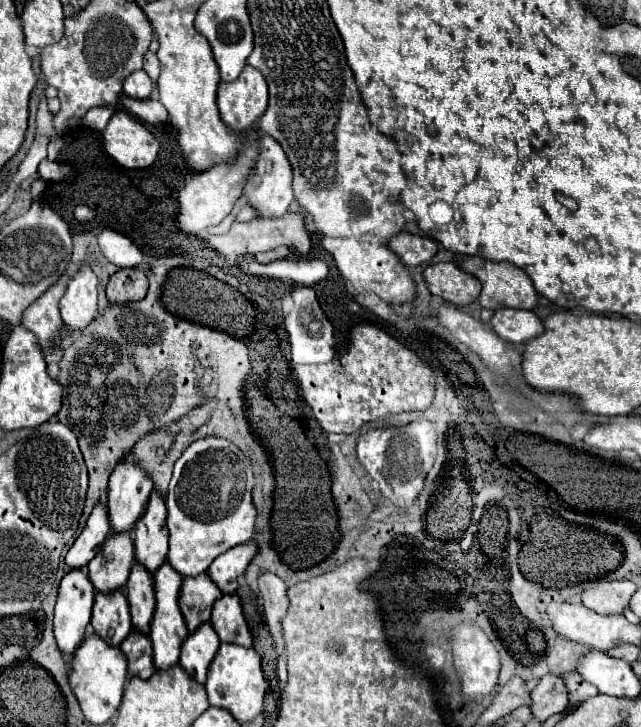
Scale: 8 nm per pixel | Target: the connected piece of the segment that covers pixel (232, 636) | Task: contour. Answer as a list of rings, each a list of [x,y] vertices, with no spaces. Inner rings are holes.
[[[222,595],[212,609],[212,625],[220,637],[220,641],[232,641],[244,647],[252,647],[252,635],[246,625],[240,597]]]

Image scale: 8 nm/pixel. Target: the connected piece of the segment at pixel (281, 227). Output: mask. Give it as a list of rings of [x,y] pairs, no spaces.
[[[288,211],[284,213],[282,221],[280,217],[272,217],[272,219],[254,217],[252,221],[246,221],[246,223],[236,221],[226,235],[220,235],[220,237],[210,235],[208,243],[222,255],[233,258],[242,255],[256,255],[260,251],[270,251],[270,249],[276,249],[278,245],[286,245],[290,249],[296,249],[300,255],[306,255],[310,251],[310,231],[306,229],[306,219],[302,213]]]

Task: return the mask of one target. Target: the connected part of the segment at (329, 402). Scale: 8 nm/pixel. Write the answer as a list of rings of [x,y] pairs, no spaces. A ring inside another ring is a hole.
[[[362,323],[356,325],[350,333],[350,347],[346,351],[338,351],[336,359],[328,365],[296,365],[294,367],[298,381],[302,383],[302,393],[306,403],[312,407],[316,421],[326,433],[356,433],[360,427],[366,427],[372,421],[388,419],[398,413],[420,413],[432,405],[434,399],[434,373],[430,367],[418,361],[418,357],[398,339],[390,337],[384,329]]]

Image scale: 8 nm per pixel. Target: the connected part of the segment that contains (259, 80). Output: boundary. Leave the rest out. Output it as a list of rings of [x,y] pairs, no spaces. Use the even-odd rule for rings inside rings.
[[[246,65],[232,83],[220,83],[218,109],[222,121],[236,133],[260,121],[268,107],[268,85],[258,69]]]

